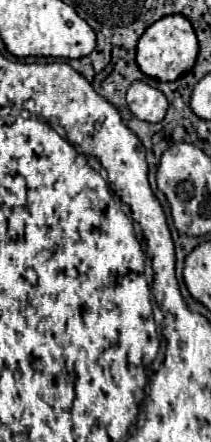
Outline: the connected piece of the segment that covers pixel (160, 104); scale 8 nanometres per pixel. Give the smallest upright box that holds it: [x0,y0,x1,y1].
[127,81,169,123]

